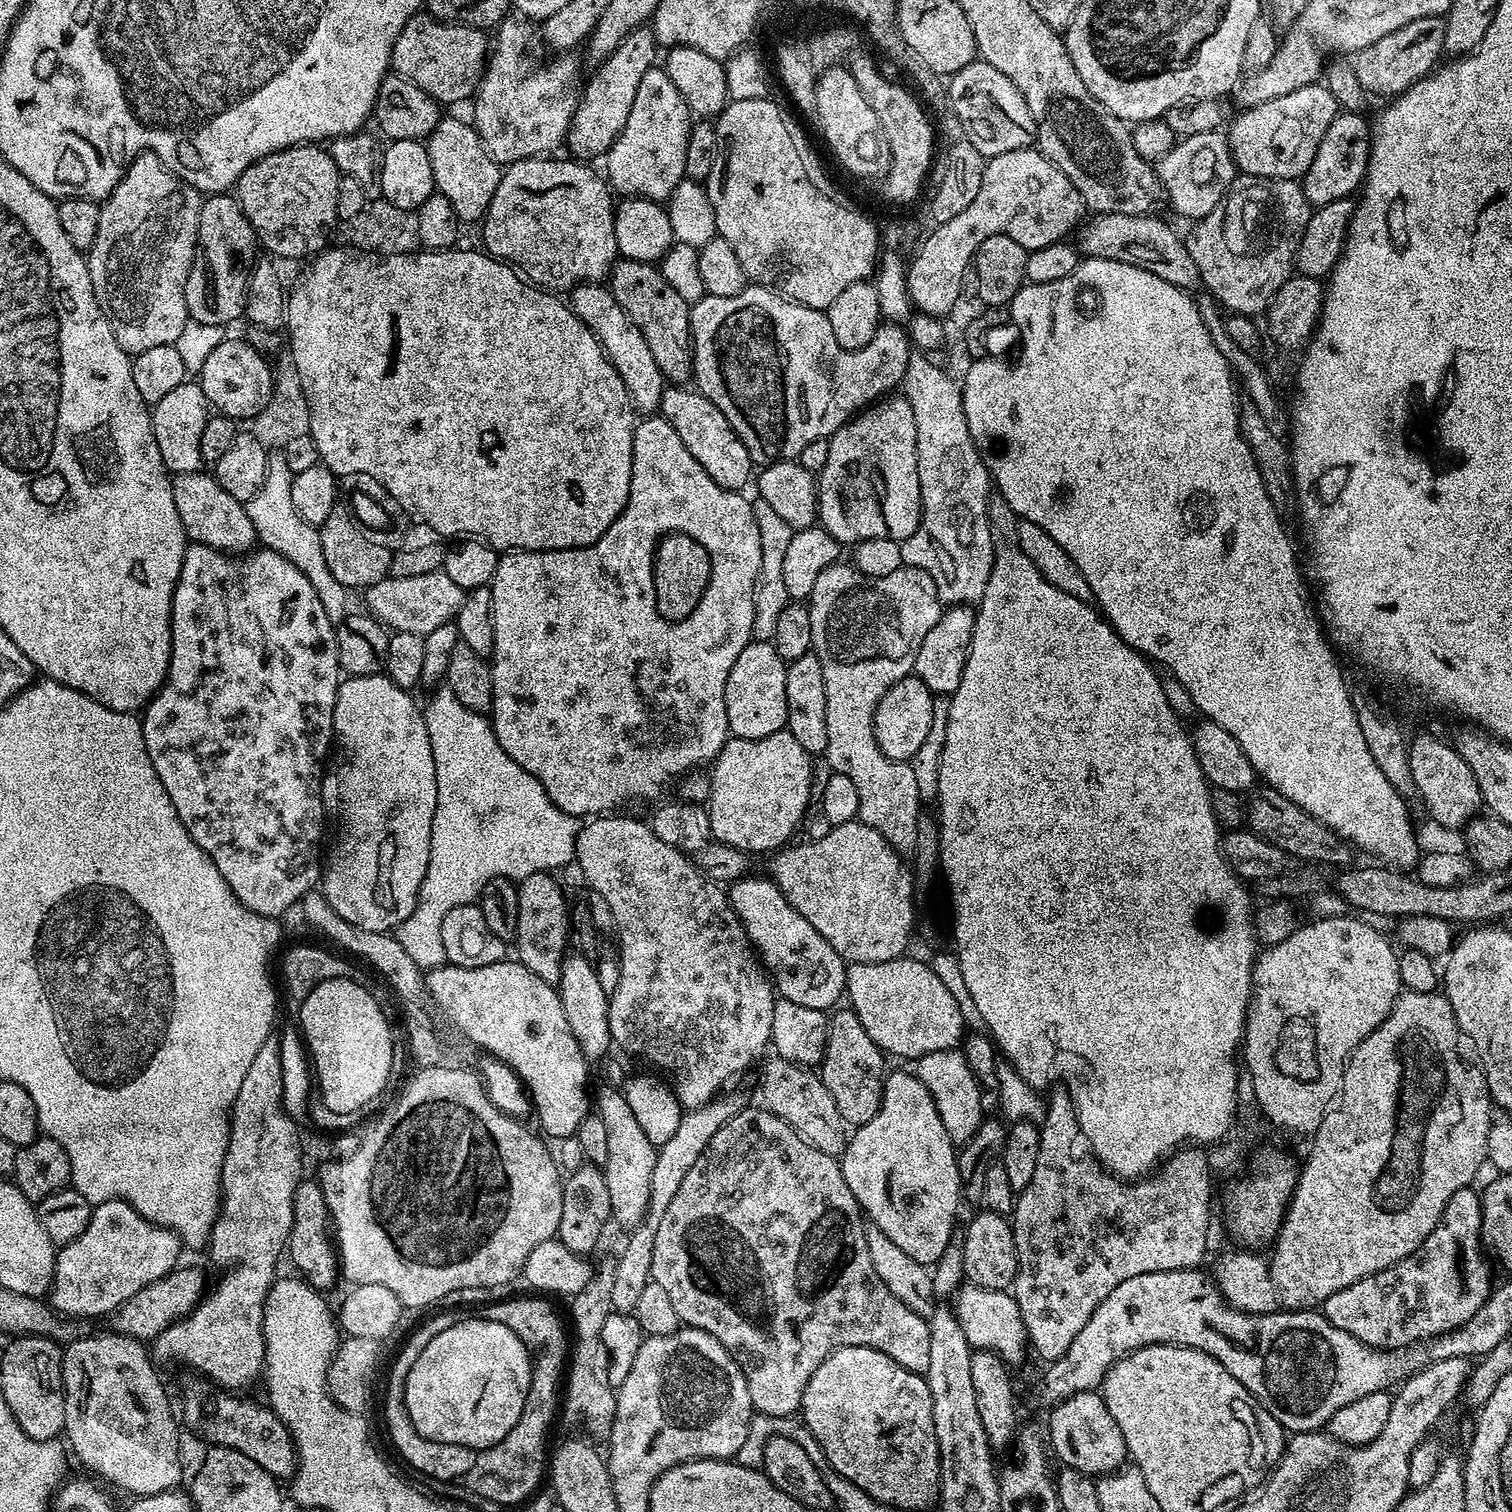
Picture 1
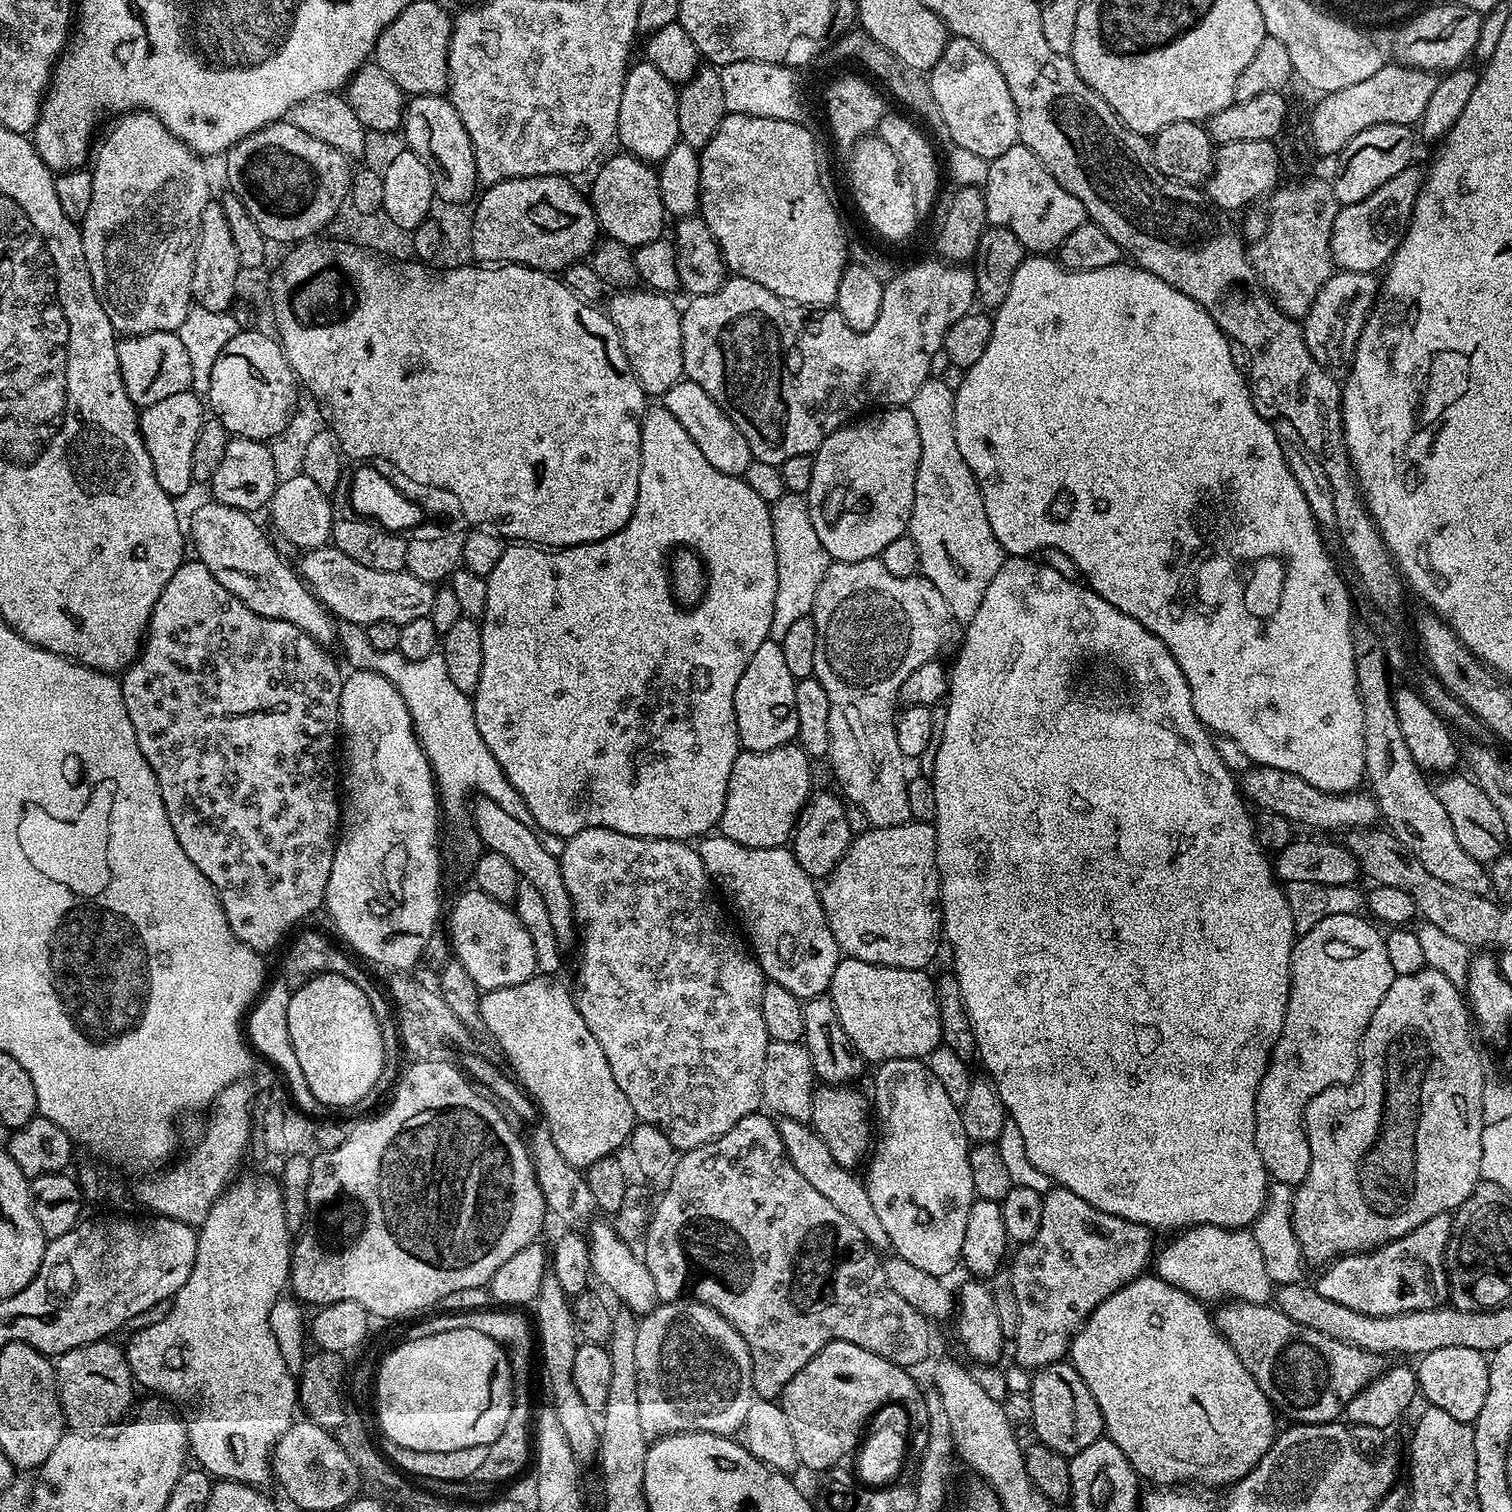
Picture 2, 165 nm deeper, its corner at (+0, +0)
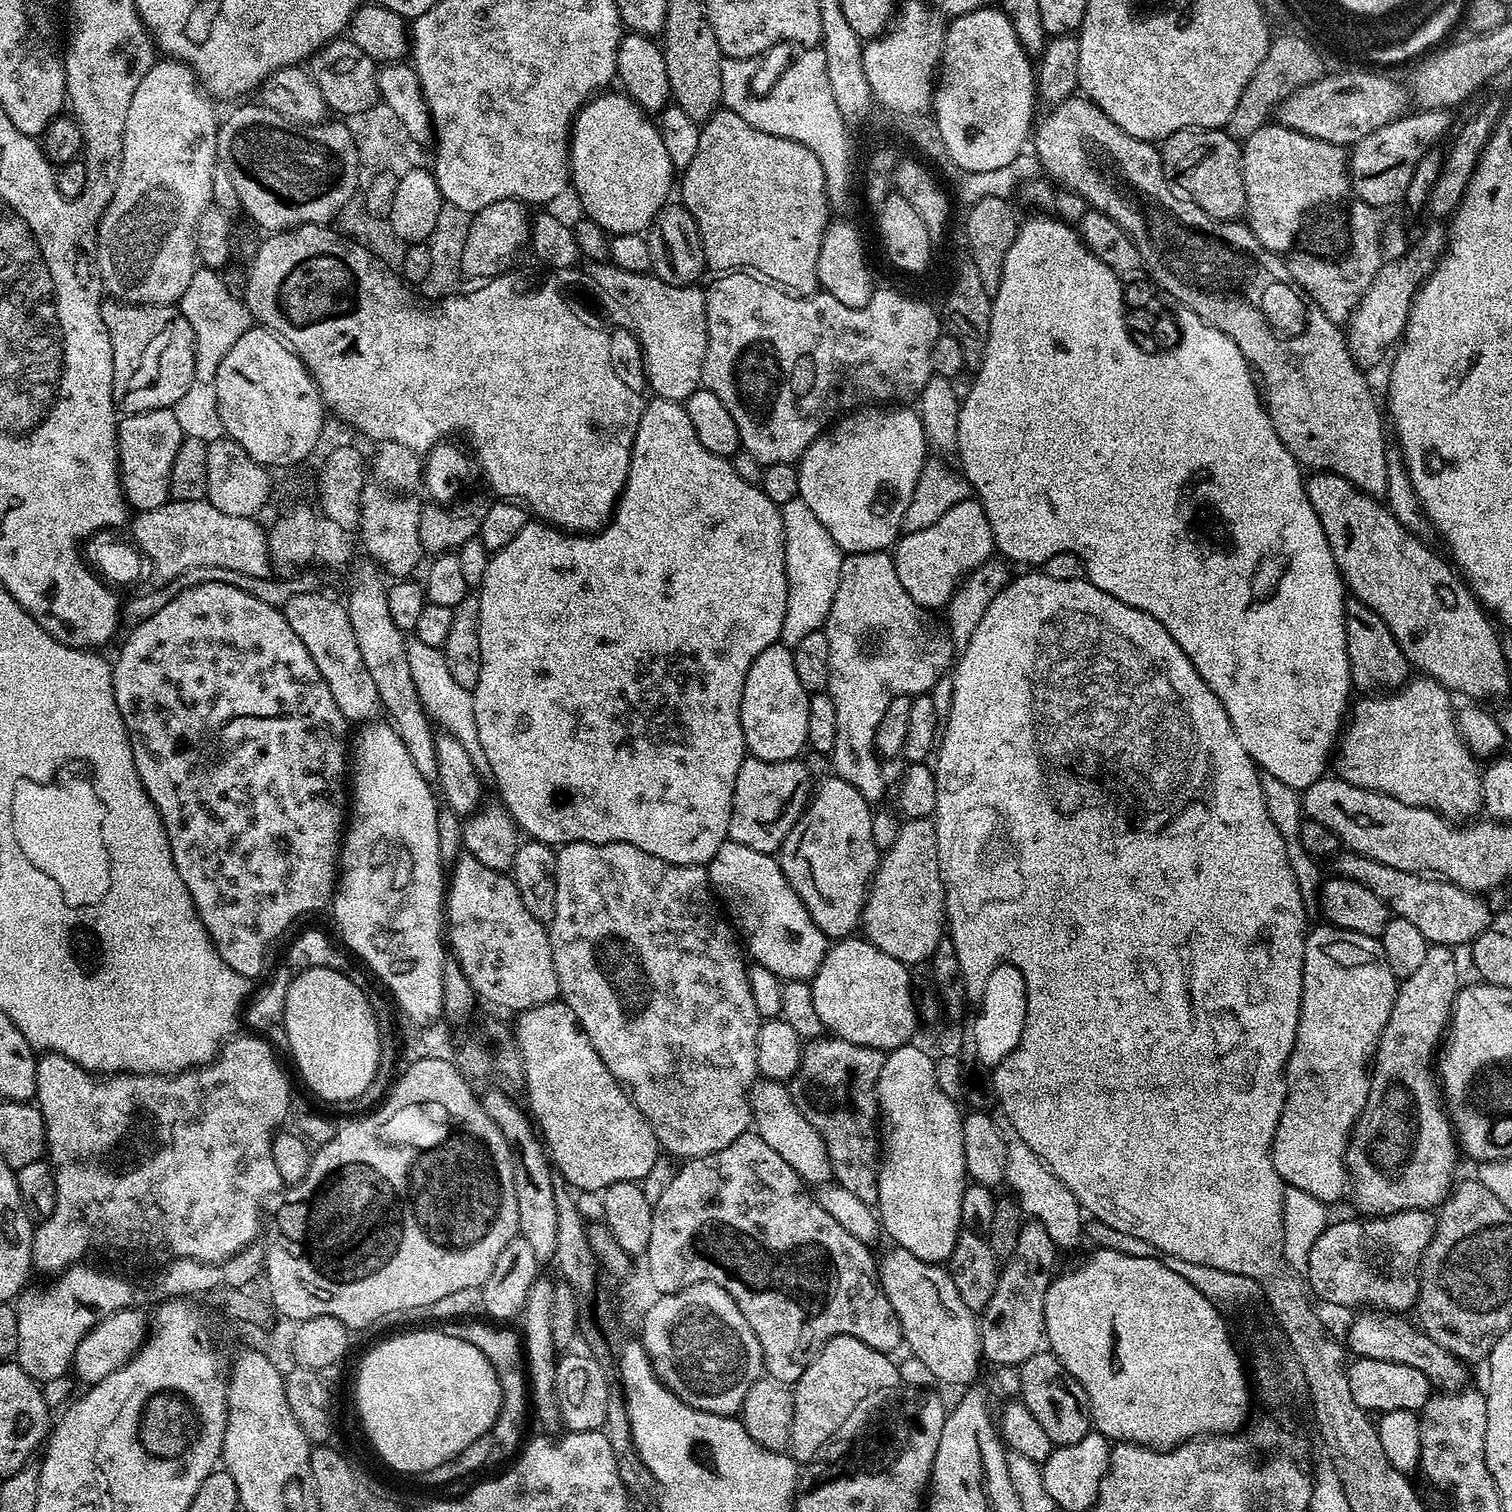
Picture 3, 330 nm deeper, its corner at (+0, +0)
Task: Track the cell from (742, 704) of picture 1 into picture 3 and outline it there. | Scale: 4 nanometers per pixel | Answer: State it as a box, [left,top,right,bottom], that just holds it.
[740,642,810,762]

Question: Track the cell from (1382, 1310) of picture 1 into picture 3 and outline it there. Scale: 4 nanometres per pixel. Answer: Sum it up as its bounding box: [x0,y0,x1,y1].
[1306,1208,1436,1314]

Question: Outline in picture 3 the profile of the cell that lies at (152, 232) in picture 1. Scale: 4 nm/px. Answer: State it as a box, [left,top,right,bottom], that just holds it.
[96,58,218,305]

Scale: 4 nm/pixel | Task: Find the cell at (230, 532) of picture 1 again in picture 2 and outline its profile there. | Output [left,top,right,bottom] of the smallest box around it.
[190,503,337,645]

